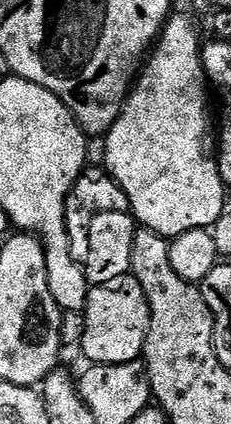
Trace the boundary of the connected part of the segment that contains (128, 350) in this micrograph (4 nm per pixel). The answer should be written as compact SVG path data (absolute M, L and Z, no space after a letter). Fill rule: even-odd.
M126 274L114 281L97 283L89 290L88 300L82 312L84 318L84 336L80 343L84 346L84 355L92 365L122 365L123 363L137 362L143 356L148 330L152 324L152 314L146 301L146 293L142 285L133 275Z

